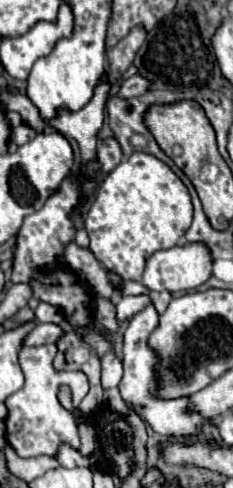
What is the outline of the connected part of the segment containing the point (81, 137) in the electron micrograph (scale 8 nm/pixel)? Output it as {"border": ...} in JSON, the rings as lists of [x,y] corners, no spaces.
{"border":[[[104,72],[98,86],[94,88],[94,98],[82,110],[76,110],[76,112],[58,110],[58,114],[54,118],[46,120],[46,124],[50,128],[54,128],[60,134],[64,134],[66,138],[72,138],[78,142],[82,166],[96,160],[98,132],[104,122],[104,108],[106,108],[106,100],[110,96],[110,88],[112,88],[112,82],[108,80],[108,74]]]}

